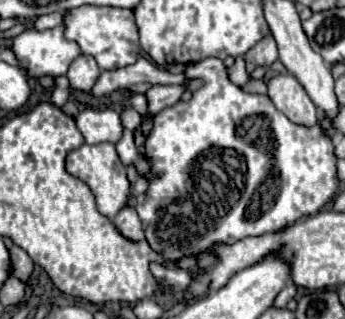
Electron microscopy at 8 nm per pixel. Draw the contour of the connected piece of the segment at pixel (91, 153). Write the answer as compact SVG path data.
M101 142L95 146L83 144L83 146L79 146L67 154L65 168L69 174L83 180L91 188L91 192L95 194L95 200L97 200L97 208L103 216L113 218L127 204L129 180L125 174L125 166L119 162L119 156L117 156L113 144L109 144L109 142Z

